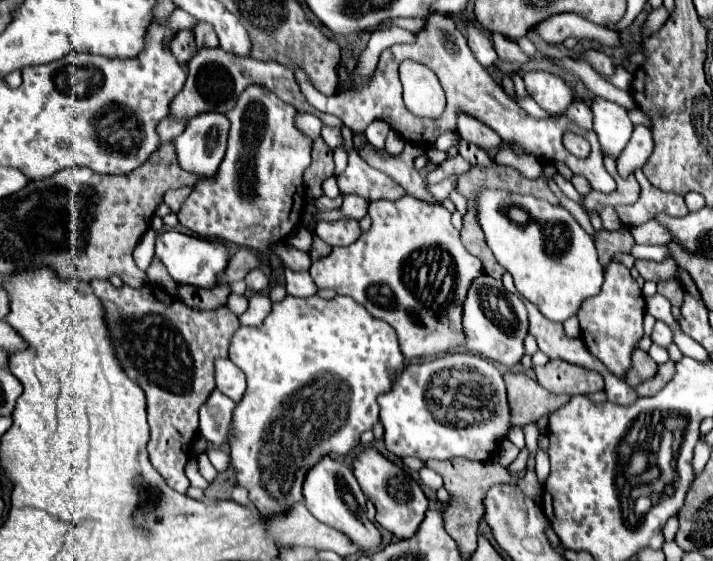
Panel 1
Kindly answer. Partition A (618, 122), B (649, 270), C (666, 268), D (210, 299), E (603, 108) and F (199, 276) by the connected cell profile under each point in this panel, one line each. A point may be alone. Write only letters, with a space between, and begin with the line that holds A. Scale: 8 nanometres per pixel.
A E
B C
D
F

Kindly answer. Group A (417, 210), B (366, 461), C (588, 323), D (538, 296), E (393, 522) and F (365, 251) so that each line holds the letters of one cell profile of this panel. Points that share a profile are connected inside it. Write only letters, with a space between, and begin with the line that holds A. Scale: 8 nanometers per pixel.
A F
B E
C
D

